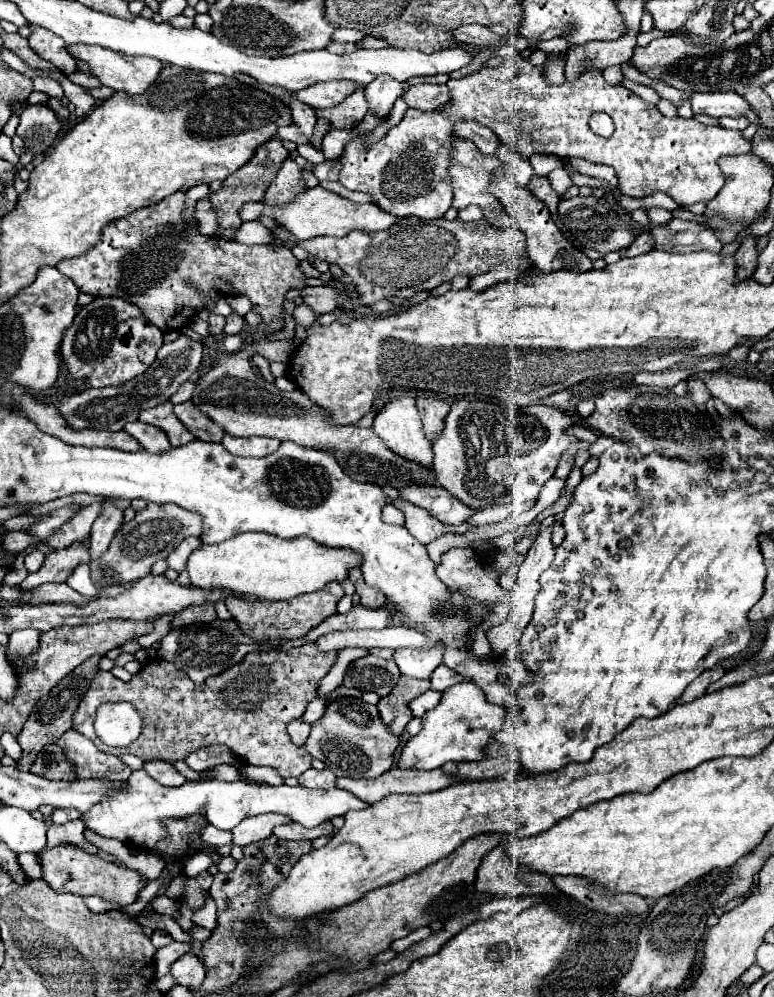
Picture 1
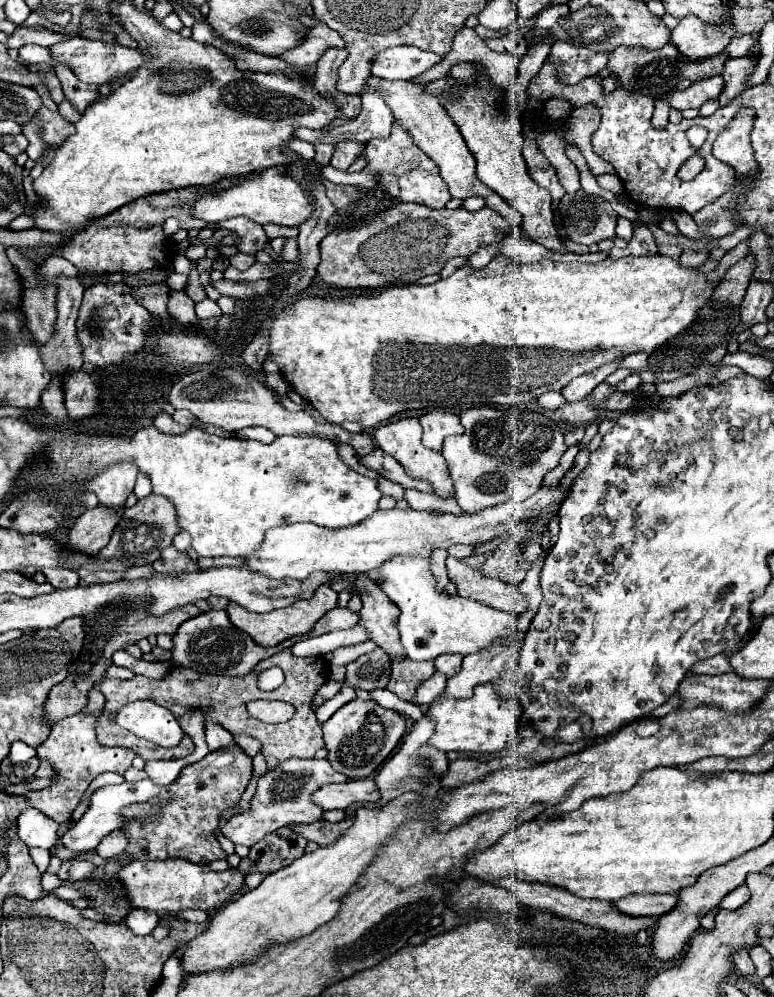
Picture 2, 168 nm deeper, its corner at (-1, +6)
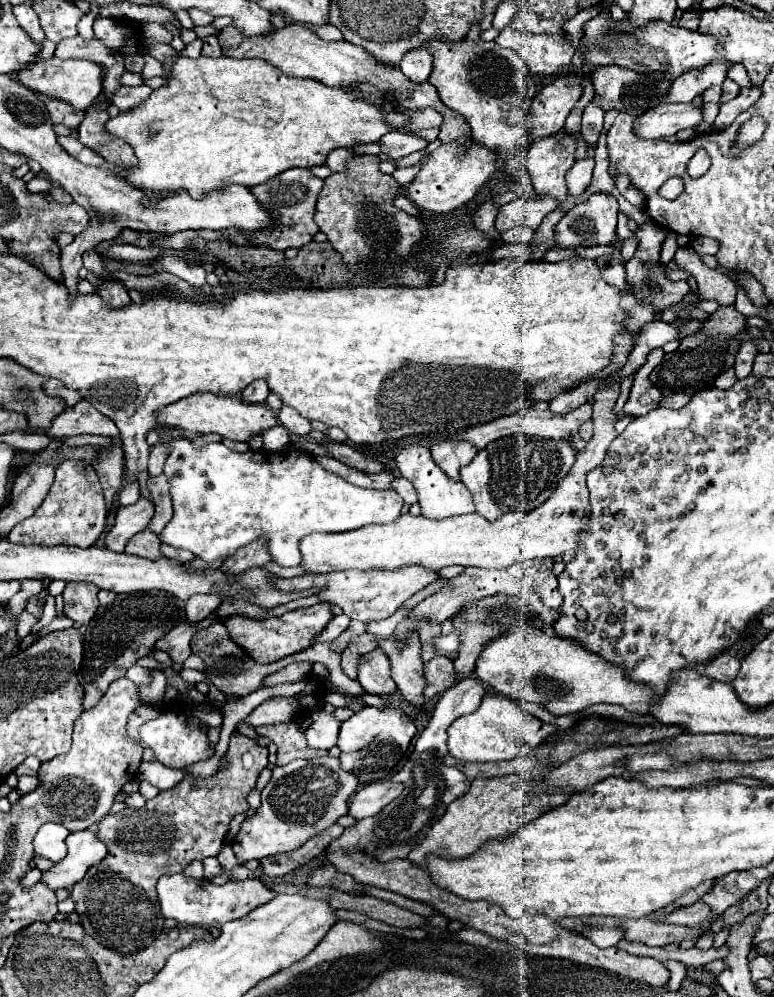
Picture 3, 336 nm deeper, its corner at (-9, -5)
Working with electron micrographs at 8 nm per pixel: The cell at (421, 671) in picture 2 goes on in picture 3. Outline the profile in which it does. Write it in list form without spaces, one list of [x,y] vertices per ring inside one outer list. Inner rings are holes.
[[[435,656],[433,660],[429,660],[425,664],[425,680],[427,686],[423,690],[425,702],[431,700],[437,694],[443,694],[447,688],[451,688],[457,680],[455,670],[453,670],[453,662],[445,656]]]

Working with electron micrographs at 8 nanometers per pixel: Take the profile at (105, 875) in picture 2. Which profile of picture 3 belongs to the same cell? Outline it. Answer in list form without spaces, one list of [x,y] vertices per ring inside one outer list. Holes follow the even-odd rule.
[[[235,732],[235,736],[231,736],[231,744],[225,754],[225,766],[217,770],[213,776],[195,778],[187,774],[171,790],[161,792],[153,800],[147,800],[143,808],[139,810],[125,808],[123,812],[115,816],[109,814],[99,822],[97,834],[107,844],[109,854],[101,860],[101,864],[91,866],[85,878],[79,884],[75,884],[71,890],[71,898],[75,900],[75,912],[81,916],[83,928],[99,944],[105,944],[107,948],[115,948],[117,952],[123,952],[123,954],[131,954],[151,944],[151,940],[155,940],[161,934],[165,918],[161,916],[157,894],[155,894],[157,880],[165,874],[183,872],[185,866],[191,864],[193,860],[205,860],[207,856],[217,856],[221,852],[221,846],[223,846],[223,840],[233,816],[249,810],[249,804],[245,798],[255,788],[261,770],[269,764],[267,756],[269,756],[267,748]]]

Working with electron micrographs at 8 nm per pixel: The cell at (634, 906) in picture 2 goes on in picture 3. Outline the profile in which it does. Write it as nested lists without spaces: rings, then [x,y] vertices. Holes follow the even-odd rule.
[[[701,900],[691,904],[689,908],[679,908],[671,912],[671,916],[663,916],[663,924],[679,924],[679,926],[701,926],[703,920],[709,920],[711,912],[707,904]]]

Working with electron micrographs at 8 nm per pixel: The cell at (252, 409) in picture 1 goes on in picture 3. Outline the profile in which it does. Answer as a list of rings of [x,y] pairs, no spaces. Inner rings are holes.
[[[203,392],[187,396],[183,400],[177,400],[169,406],[165,406],[163,410],[159,410],[157,422],[193,430],[193,432],[203,432],[203,434],[215,432],[223,438],[237,440],[237,442],[249,442],[251,438],[261,436],[267,428],[279,426],[277,414],[267,404],[249,404],[249,402],[241,402],[241,398],[237,398],[237,396],[203,394]]]

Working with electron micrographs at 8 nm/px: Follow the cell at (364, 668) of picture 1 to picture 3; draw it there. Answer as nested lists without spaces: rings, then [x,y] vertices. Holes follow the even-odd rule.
[[[373,650],[365,654],[365,662],[359,666],[359,684],[367,694],[377,694],[377,696],[391,696],[397,686],[391,678],[391,664],[389,658],[385,656],[383,650]]]

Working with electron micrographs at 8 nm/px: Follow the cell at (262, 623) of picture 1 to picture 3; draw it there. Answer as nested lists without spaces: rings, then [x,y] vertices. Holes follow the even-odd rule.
[[[321,602],[321,604],[315,604],[311,608],[299,608],[299,610],[285,612],[283,616],[267,618],[267,620],[251,620],[245,616],[229,616],[223,624],[229,630],[231,640],[235,644],[239,644],[241,648],[245,648],[253,660],[257,660],[261,664],[269,664],[269,662],[277,662],[289,654],[295,654],[295,652],[309,648],[311,640],[323,632],[323,628],[329,624],[331,618],[333,618],[331,606],[327,602]]]

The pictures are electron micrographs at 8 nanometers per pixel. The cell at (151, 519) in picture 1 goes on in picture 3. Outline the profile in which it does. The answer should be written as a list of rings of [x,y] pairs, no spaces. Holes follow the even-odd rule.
[[[149,528],[135,534],[127,546],[125,546],[125,552],[127,554],[135,554],[135,556],[141,556],[141,558],[147,558],[147,560],[157,560],[157,558],[163,558],[161,554],[161,540],[155,532],[151,532]]]

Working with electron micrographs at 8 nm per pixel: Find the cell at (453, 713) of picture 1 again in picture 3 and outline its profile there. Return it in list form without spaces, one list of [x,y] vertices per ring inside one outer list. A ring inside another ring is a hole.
[[[487,694],[477,712],[461,716],[449,726],[447,748],[449,754],[459,760],[501,762],[501,760],[513,760],[521,754],[529,754],[537,744],[541,744],[555,730],[557,730],[555,726],[545,724],[531,714],[525,714],[515,700],[503,694]]]

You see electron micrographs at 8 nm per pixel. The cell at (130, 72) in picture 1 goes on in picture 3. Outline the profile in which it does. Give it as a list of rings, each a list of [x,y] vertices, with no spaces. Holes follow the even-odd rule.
[[[57,56],[35,62],[31,68],[19,72],[21,84],[41,94],[49,94],[69,102],[77,110],[85,110],[101,92],[101,66],[89,60],[61,60]]]

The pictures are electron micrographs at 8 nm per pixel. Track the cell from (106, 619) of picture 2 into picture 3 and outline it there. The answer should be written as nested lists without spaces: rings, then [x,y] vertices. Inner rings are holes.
[[[163,590],[117,594],[117,598],[109,606],[101,606],[83,632],[85,652],[79,670],[79,682],[85,688],[83,710],[93,708],[99,702],[99,698],[107,692],[113,680],[123,678],[127,668],[131,668],[139,658],[149,656],[155,642],[161,640],[173,628],[171,622],[181,624],[183,620],[185,602]]]

